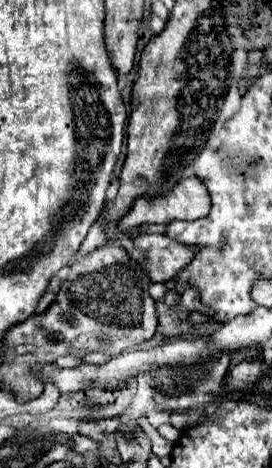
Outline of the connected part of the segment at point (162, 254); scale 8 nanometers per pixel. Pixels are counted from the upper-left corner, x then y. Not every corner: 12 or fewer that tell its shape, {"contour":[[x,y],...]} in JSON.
{"contour":[[140,234],[130,252],[152,282],[168,282],[196,256],[162,234]]}

